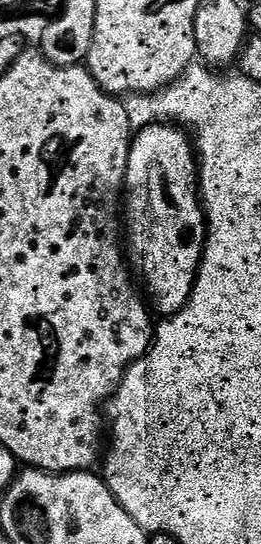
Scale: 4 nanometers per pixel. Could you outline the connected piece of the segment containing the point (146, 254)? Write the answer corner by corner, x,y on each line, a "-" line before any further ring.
170,123
147,125
145,129
137,130
130,143
126,168
124,241
128,246
129,268
135,278
142,277
141,288
144,293
146,288
145,296
155,314
162,313
158,315
163,318
172,317
188,303
194,290
194,281
198,277
202,252
206,250
206,226
206,211
202,207
200,196
196,149
191,138
181,128

